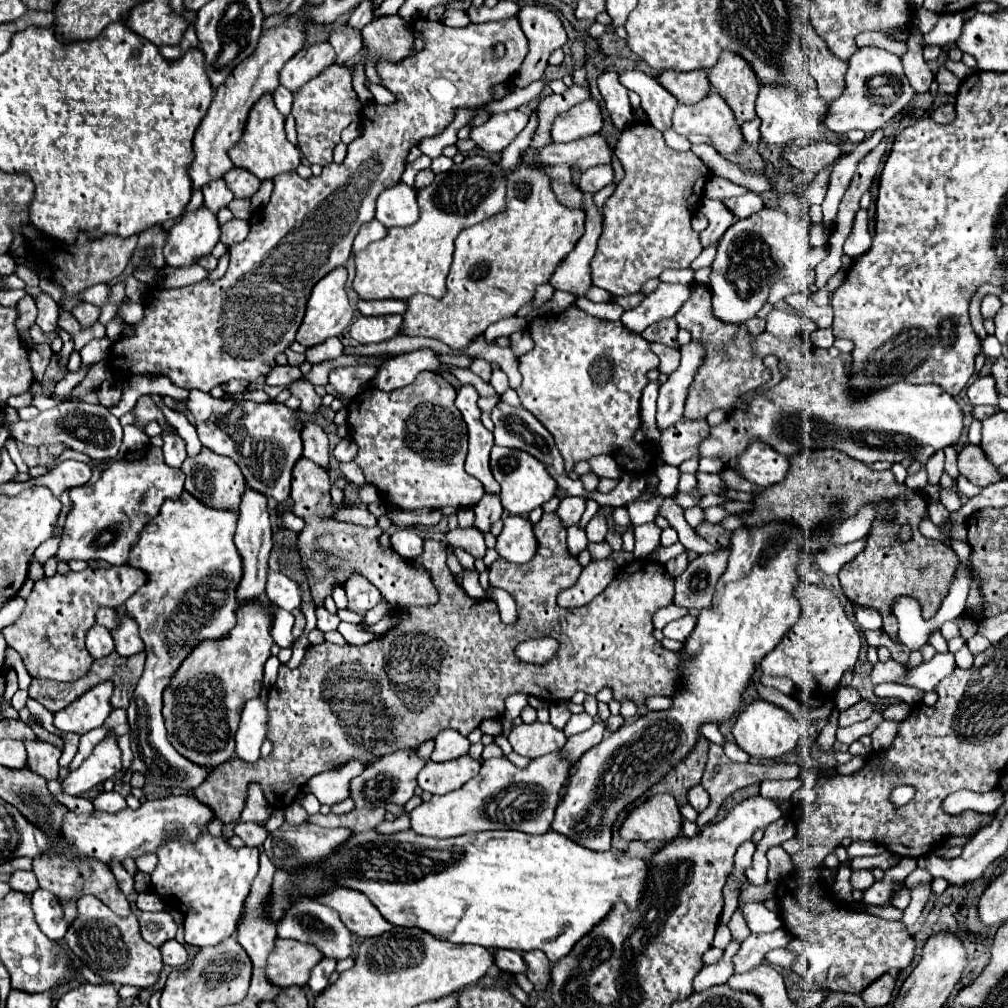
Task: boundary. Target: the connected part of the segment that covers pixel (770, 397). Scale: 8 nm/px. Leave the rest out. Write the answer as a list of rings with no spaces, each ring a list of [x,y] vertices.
[[[764,331],[754,337],[752,347],[760,357],[774,353],[778,359],[784,359],[788,365],[788,377],[750,403],[738,401],[728,413],[728,419],[718,427],[712,427],[710,437],[702,441],[702,457],[726,457],[726,467],[734,469],[736,453],[740,453],[752,437],[760,437],[786,457],[802,453],[804,449],[832,447],[868,465],[874,461],[900,463],[904,459],[914,459],[926,465],[936,451],[960,441],[964,411],[940,385],[908,385],[902,381],[880,393],[854,399],[846,385],[848,369],[844,361],[818,349],[808,335],[784,343]]]

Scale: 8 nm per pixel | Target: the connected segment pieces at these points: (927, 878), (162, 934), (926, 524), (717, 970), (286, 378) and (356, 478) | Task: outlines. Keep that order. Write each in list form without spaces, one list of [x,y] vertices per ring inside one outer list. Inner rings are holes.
[[[917,867],[905,880],[907,887],[913,887],[919,883],[930,882],[932,880],[930,873],[924,869]]]
[[[168,911],[160,913],[142,913],[140,915],[140,933],[144,941],[154,947],[160,947],[176,935],[176,923]]]
[[[922,517],[922,521],[920,521],[920,533],[924,535],[924,537],[930,537],[930,539],[940,539],[942,543],[950,543],[948,539],[944,539],[944,537],[940,537],[940,531],[936,529],[936,525],[928,519],[928,517]]]
[[[730,941],[730,945],[724,949],[724,959],[718,961],[716,965],[702,967],[702,971],[694,977],[694,991],[706,991],[716,985],[724,985],[728,977],[732,975],[732,955],[740,949],[738,941]]]
[[[276,365],[274,369],[272,369],[272,373],[268,373],[268,377],[266,377],[266,385],[278,385],[278,387],[286,387],[290,381],[294,381],[294,379],[300,379],[302,377],[302,373],[300,373],[300,369],[298,367],[294,367],[294,365]]]
[[[354,462],[340,463],[340,470],[343,477],[356,485],[364,485],[368,483],[362,473],[362,470]]]

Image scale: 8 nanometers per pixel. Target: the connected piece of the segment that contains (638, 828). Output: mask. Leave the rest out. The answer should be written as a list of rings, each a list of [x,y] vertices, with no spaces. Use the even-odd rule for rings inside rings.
[[[654,795],[632,809],[620,827],[626,841],[672,841],[682,835],[682,815],[674,797]]]

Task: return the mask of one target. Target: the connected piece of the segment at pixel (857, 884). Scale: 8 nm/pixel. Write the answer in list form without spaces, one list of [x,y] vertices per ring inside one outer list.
[[[860,869],[860,871],[854,871],[852,877],[850,877],[850,883],[854,889],[868,889],[874,881],[874,875],[872,875],[872,869]]]

